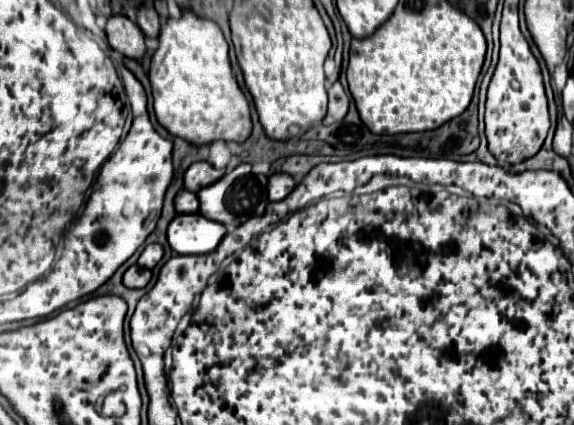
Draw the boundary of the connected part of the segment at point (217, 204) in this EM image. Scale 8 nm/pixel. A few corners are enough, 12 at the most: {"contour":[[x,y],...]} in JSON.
{"contour":[[239,164],[199,190],[205,218],[237,228],[269,204],[267,176]]}

